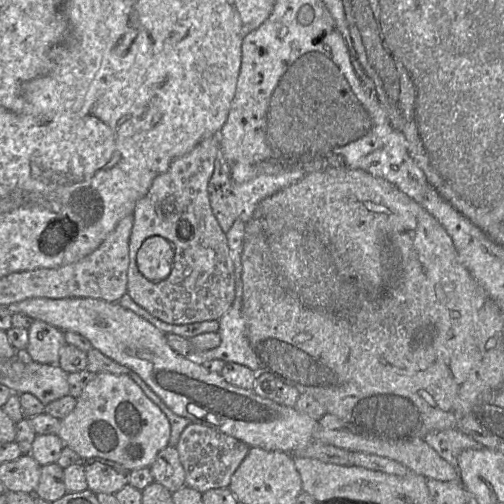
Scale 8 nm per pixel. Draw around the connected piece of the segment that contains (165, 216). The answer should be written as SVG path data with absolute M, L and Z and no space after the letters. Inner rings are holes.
M209 137L190 152L174 159L168 170L153 180L147 194L137 201L132 214L127 294L152 316L169 324L219 320L234 300L234 272L227 238L213 215L208 194L208 183L218 154L216 137ZM152 236L168 240L174 251L171 273L157 283L146 279L136 263L141 244Z

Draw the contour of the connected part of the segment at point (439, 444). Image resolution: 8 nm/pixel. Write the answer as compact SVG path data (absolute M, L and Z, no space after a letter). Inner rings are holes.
M457 429L430 432L423 440L456 469L458 456L462 451L483 447L480 443Z

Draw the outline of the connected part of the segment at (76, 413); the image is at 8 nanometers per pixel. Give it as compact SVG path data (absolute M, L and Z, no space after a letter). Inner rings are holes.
M100 372L83 388L74 409L60 420L57 435L81 460L102 458L131 471L149 468L159 451L168 446L170 424L128 375Z

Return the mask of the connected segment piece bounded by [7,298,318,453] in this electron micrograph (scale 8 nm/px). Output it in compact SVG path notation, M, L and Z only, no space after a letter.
M31 298L7 306L11 314L20 313L34 320L43 321L62 331L78 333L88 339L92 347L113 361L135 372L176 415L191 422L210 426L226 435L247 444L250 448L258 447L267 451L286 453L302 450L315 441L314 420L294 407L280 405L272 400L262 398L252 390L242 389L228 383L220 373L206 370L190 356L182 356L170 348L166 335L144 318L116 303L95 298Z

